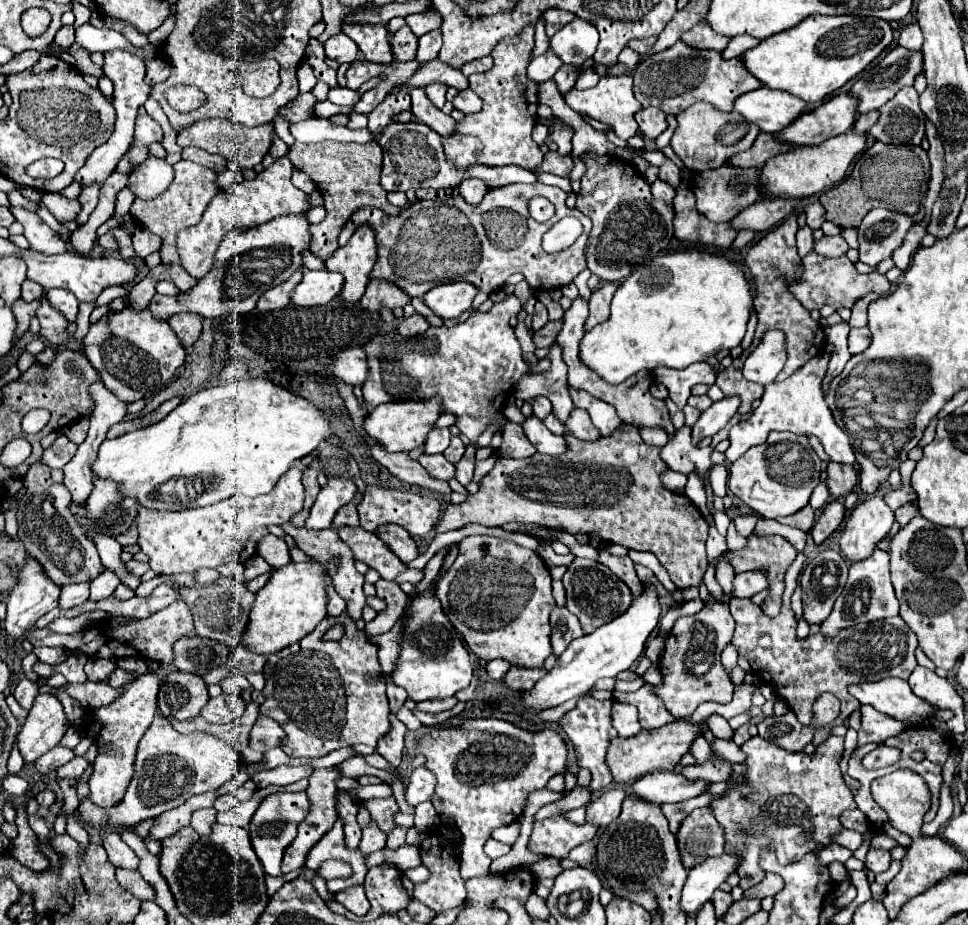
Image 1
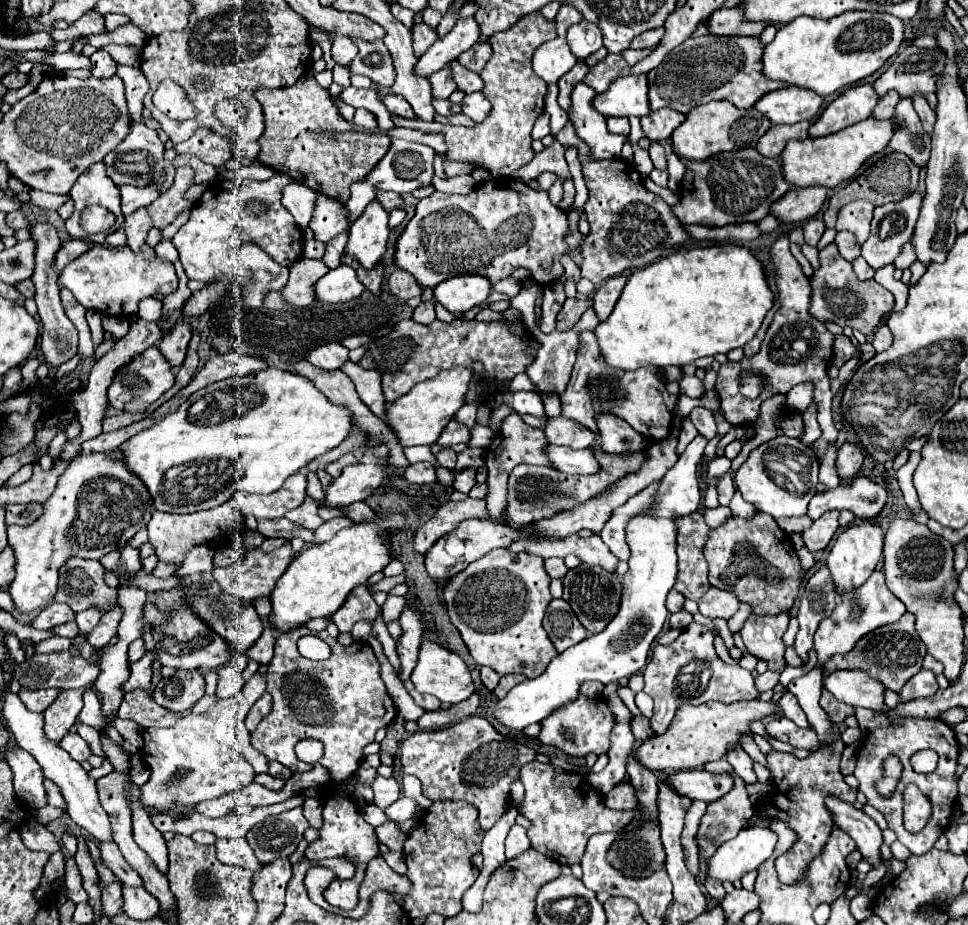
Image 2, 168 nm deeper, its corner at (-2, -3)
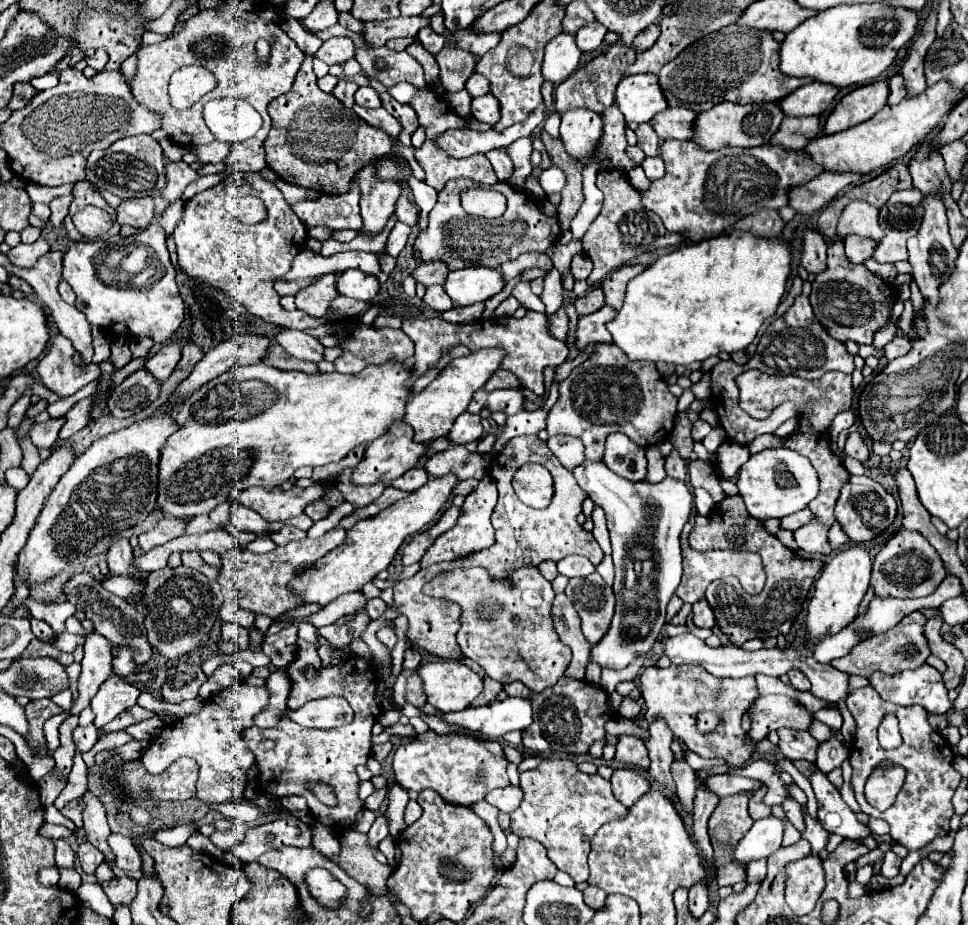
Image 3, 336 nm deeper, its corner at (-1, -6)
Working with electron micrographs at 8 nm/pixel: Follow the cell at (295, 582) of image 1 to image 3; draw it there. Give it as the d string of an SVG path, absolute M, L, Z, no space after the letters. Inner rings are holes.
M451 473L445 477L429 479L421 489L417 489L409 497L393 503L391 507L383 509L381 513L377 513L369 519L355 523L347 531L347 539L343 545L333 549L331 555L325 555L325 559L317 561L315 567L311 567L309 571L301 571L301 575L297 575L297 579L293 579L293 591L297 591L305 599L305 603L321 603L321 605L331 603L339 595L359 591L379 571L389 567L389 563L393 561L393 557L395 557L399 545L405 541L405 537L423 531L435 519L435 515L447 503L447 499L457 483L459 483L457 477Z

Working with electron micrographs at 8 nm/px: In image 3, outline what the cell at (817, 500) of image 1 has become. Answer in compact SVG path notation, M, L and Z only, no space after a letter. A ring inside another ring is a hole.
M841 411L841 413L837 413L835 415L835 419L833 419L833 423L831 423L831 427L829 427L829 435L831 435L831 449L835 451L835 455L839 455L841 459L843 459L843 455L839 453L839 449L837 449L837 445L835 445L835 439L837 439L837 433L839 431L843 431L843 429L849 429L853 423L855 423L855 413L853 411Z

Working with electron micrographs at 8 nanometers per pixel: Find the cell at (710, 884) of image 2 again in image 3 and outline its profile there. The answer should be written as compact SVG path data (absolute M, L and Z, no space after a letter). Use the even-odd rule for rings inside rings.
M697 777L697 789L695 789L695 801L693 801L693 805L695 805L695 809L693 809L693 839L699 845L703 857L709 865L713 865L713 847L711 847L709 835L707 835L707 821L717 805L717 801L719 801L719 797L715 793L711 793L709 789L705 789L701 779Z

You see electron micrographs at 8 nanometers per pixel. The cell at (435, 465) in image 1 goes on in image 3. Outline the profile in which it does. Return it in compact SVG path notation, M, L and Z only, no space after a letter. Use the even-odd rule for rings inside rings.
M413 467L413 469L409 469L405 475L401 475L399 479L395 479L391 485L393 485L395 489L413 493L413 491L417 491L419 487L423 487L427 481L429 481L429 475L425 475L423 467Z

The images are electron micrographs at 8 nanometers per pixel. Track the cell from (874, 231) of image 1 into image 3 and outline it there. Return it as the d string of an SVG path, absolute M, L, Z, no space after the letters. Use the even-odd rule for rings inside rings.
M917 189L895 191L889 197L879 213L885 237L881 239L873 259L879 263L897 263L909 257L905 243L919 231L925 213L923 199L925 195Z

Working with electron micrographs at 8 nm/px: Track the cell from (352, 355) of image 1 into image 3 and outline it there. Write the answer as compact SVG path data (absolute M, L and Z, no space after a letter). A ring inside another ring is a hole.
M281 329L277 335L275 335L275 341L293 357L297 359L305 359L305 361L321 361L323 359L323 347L321 343L303 333L303 331L295 331L295 329Z

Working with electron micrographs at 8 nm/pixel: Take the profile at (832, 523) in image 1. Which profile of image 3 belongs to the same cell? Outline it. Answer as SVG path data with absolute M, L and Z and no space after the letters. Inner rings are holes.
M753 369L753 371L747 371L747 373L737 377L737 387L741 391L741 395L739 395L741 409L747 411L755 419L769 417L771 411L777 405L785 403L785 401L797 403L797 407L799 407L797 409L799 411L799 429L793 431L783 441L781 447L787 447L787 449L793 449L793 451L805 455L811 461L811 465L815 467L821 487L819 487L819 495L807 505L811 509L811 513L813 513L813 519L807 525L799 527L793 535L795 535L795 543L797 543L797 547L801 551L829 555L831 553L831 545L827 541L827 531L835 523L833 509L835 509L835 503L837 503L841 487L849 481L849 473L843 467L841 459L831 451L831 439L829 439L829 429L827 427L831 425L833 417L839 411L851 409L851 405L853 405L851 375L845 375L845 373L839 373L839 371L829 371L821 379L807 381L807 379L793 377L793 375L789 375L789 377L767 375L767 373L761 373L761 371Z

